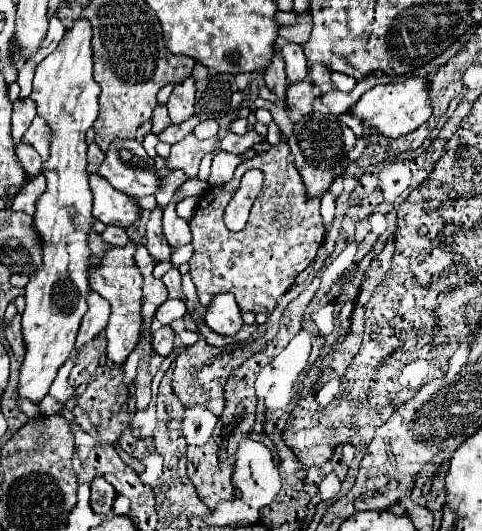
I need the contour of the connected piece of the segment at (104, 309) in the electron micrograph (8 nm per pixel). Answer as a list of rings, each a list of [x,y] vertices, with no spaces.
[[[90,292],[88,296],[88,312],[82,318],[78,338],[76,338],[76,350],[80,350],[84,344],[92,342],[98,332],[102,332],[110,318],[110,304],[98,296],[96,292]]]

